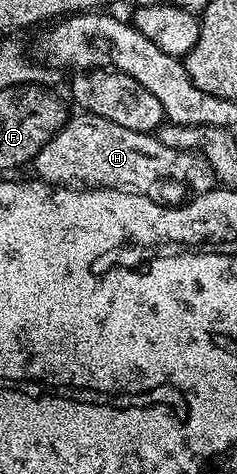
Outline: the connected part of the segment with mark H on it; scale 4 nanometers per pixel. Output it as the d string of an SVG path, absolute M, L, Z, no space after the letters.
M88 112L69 118L59 133L37 153L32 169L43 182L63 186L148 191L167 180L183 183L195 194L204 194L216 187L213 169L202 154L168 147L153 132L123 128Z

